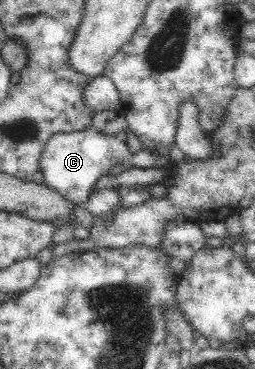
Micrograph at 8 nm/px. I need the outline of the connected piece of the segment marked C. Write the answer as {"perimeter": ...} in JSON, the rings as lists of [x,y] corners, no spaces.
{"perimeter":[[[89,127],[84,131],[57,133],[47,141],[39,158],[39,169],[43,173],[47,187],[57,190],[70,202],[85,205],[93,195],[93,185],[111,171],[111,167],[120,165],[124,169],[169,166],[167,155],[156,155],[141,148],[136,153],[129,152],[126,143],[113,135],[99,132]]]}

